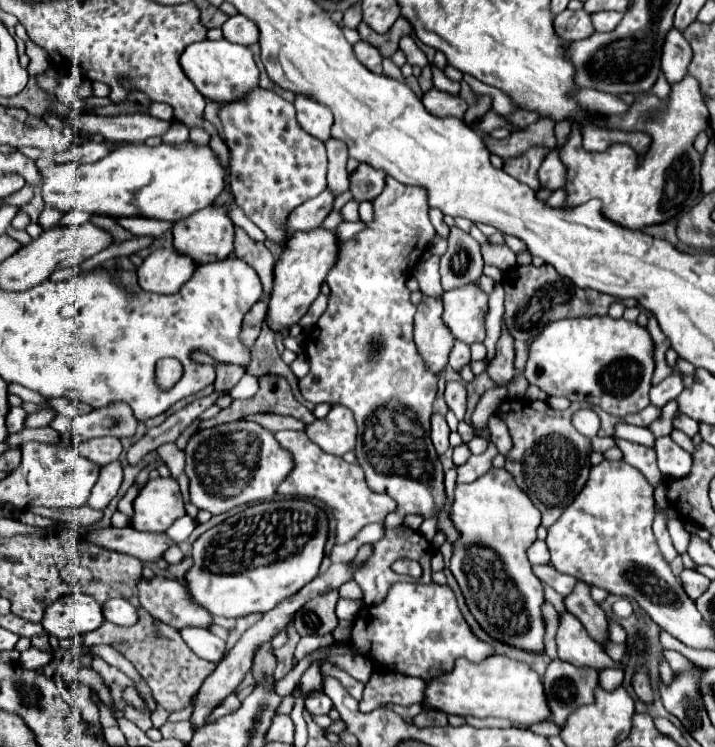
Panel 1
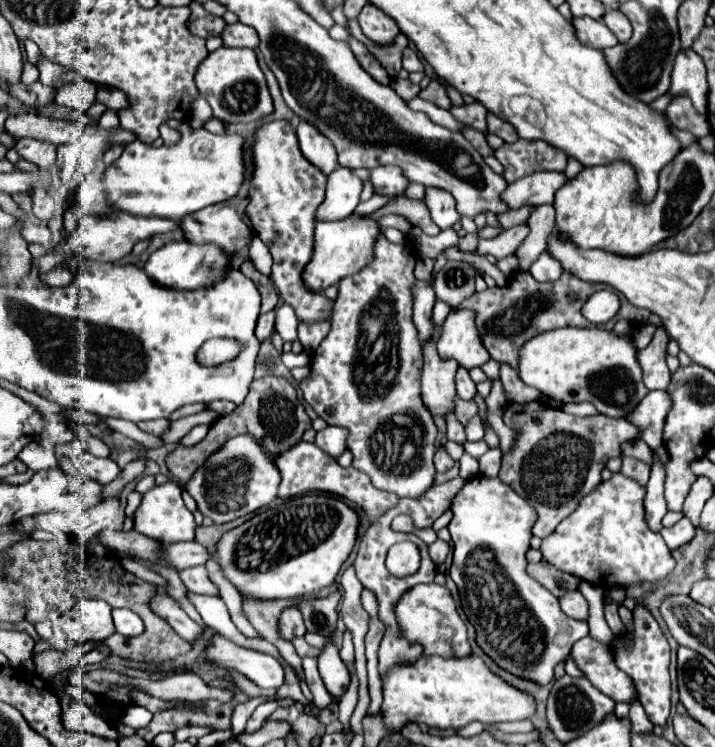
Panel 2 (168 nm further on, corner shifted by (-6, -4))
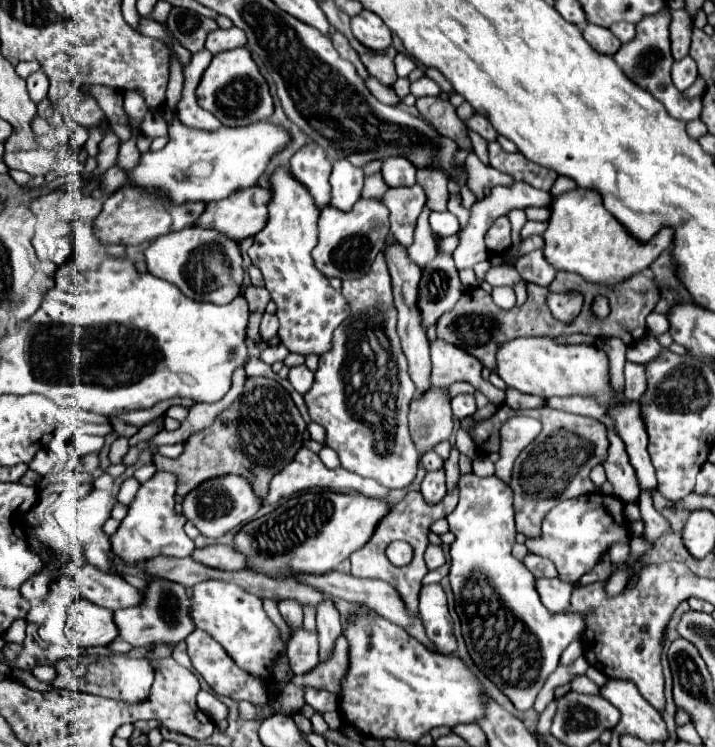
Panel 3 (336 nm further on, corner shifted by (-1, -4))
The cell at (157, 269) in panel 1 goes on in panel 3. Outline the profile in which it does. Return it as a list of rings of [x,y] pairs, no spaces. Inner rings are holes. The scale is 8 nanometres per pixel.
[[[191,226],[173,234],[163,234],[147,246],[145,256],[147,256],[147,268],[151,274],[179,286],[179,290],[193,300],[227,304],[243,292],[241,248],[239,248],[239,242],[231,240],[223,232]],[[189,256],[191,256],[191,286],[183,276]]]

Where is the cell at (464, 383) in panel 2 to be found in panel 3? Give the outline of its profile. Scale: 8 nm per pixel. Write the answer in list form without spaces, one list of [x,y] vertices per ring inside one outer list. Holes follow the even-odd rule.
[[[461,394],[461,396],[455,396],[451,400],[451,412],[453,412],[453,418],[457,418],[457,420],[471,416],[475,410],[477,408],[475,408],[473,394]]]

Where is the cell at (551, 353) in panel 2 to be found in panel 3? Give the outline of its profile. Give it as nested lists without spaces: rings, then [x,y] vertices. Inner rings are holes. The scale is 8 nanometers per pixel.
[[[515,338],[499,346],[495,372],[509,386],[523,394],[551,396],[595,396],[601,404],[613,404],[609,386],[609,360],[603,350],[587,344],[555,344],[553,338]]]

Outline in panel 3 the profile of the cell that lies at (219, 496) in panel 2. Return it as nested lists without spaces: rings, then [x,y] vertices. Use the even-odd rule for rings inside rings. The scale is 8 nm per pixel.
[[[215,478],[211,482],[203,482],[203,486],[195,488],[183,500],[183,516],[205,536],[211,540],[221,538],[225,532],[233,530],[235,526],[251,520],[259,510],[259,500],[251,490],[251,484],[245,478]]]

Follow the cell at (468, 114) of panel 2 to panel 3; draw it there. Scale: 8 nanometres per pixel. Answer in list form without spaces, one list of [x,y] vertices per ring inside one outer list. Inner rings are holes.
[[[473,114],[469,120],[465,120],[465,124],[467,124],[467,128],[471,128],[471,130],[475,130],[475,132],[479,132],[485,140],[497,140],[497,132],[493,130],[493,126],[491,126],[491,122],[485,118],[485,116],[479,116],[479,114]]]

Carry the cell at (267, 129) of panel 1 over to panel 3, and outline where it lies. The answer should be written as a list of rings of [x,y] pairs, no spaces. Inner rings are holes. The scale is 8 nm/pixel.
[[[277,168],[271,176],[273,200],[269,206],[267,228],[255,234],[255,242],[249,248],[249,258],[261,270],[265,288],[271,300],[277,304],[279,338],[289,352],[297,354],[325,354],[331,350],[335,328],[349,316],[349,304],[341,292],[333,290],[327,276],[323,276],[313,258],[311,250],[317,244],[317,218],[319,210],[311,206],[307,190],[291,178],[287,168]]]

